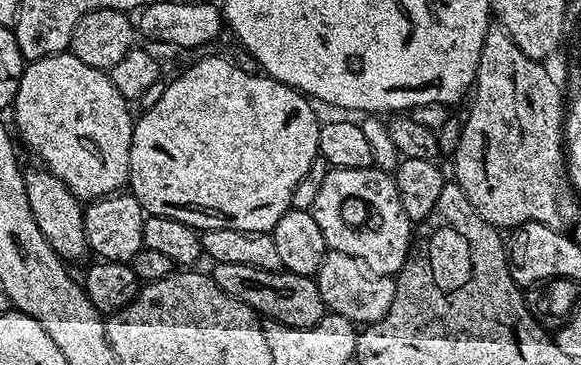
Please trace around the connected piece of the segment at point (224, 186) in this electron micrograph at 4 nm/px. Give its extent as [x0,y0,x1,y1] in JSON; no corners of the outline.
[129,57,321,233]

